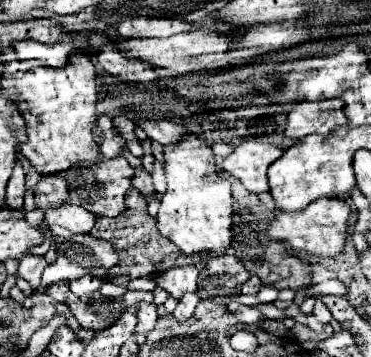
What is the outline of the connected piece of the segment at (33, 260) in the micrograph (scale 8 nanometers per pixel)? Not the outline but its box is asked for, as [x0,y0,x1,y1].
[17,254,47,290]

